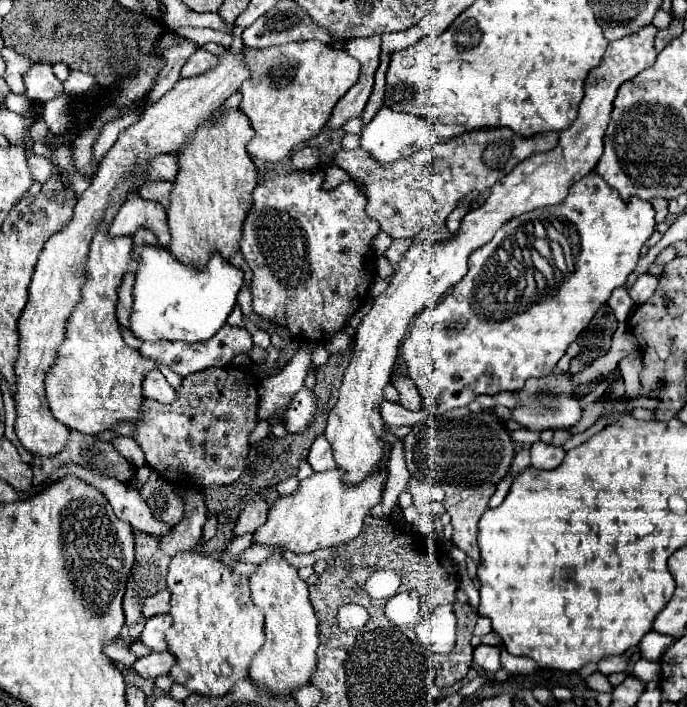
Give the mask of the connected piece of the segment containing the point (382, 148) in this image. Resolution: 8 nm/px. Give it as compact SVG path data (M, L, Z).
M382 106L376 112L376 116L372 118L372 122L362 128L360 146L364 150L368 150L378 162L394 162L398 158L408 158L414 152L418 152L422 148L428 148L436 142L438 142L438 136L436 136L436 132L432 132L432 126L426 120L420 120L412 114L394 112L388 106Z

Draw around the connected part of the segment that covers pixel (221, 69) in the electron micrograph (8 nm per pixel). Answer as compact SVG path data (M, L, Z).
M226 48L222 54L218 54L218 64L216 68L194 76L194 78L180 78L172 90L168 90L156 104L148 106L140 120L132 124L120 140L112 146L112 150L104 156L104 164L98 166L98 172L92 178L92 184L88 190L78 198L78 204L74 208L72 220L56 234L50 236L50 240L44 244L32 284L30 284L30 294L28 294L28 304L18 320L18 334L20 334L20 346L18 346L18 358L14 364L16 372L16 392L14 392L14 402L16 402L16 434L22 442L22 446L40 456L52 456L60 452L66 442L68 442L68 428L60 424L46 402L44 396L44 376L46 370L54 364L52 360L56 358L56 350L62 344L64 338L64 322L68 320L70 312L80 300L80 286L84 284L82 280L82 270L84 270L84 260L88 254L90 240L104 216L104 210L110 202L110 190L120 182L120 178L130 170L130 166L140 166L140 182L138 186L144 184L146 180L146 160L160 154L160 152L170 152L176 154L188 138L194 134L198 124L212 116L216 108L224 104L228 96L232 96L244 80L248 80L248 64L246 56L240 50L234 54L230 48Z

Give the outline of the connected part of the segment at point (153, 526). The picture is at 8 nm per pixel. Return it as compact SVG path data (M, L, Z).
M66 464L64 474L70 474L70 472L84 482L92 482L92 486L96 486L106 496L106 500L114 508L114 514L120 520L126 520L134 528L154 536L166 536L168 532L172 532L172 526L156 520L150 514L148 504L144 502L144 498L140 496L136 488L128 484L120 484L118 480L112 480L110 476L100 476L98 472L92 472L90 468L80 468L80 464Z

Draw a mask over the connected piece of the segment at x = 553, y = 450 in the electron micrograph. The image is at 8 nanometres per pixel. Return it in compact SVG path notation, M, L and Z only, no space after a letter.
M536 442L532 444L532 466L540 470L552 470L562 464L564 458L564 448L554 446L552 442Z

